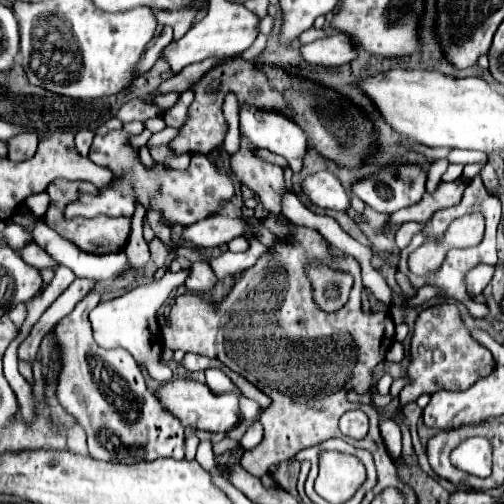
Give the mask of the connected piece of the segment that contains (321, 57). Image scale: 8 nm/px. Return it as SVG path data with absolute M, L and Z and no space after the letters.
M334 33L324 39L316 39L308 45L300 47L300 55L310 65L326 65L326 67L338 67L354 61L358 57L356 47L350 43L348 35Z

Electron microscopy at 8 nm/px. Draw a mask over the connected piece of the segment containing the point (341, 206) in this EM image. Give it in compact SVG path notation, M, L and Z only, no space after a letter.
M328 171L304 177L302 193L308 197L310 203L314 203L322 209L330 209L330 211L348 211L350 209L348 191Z

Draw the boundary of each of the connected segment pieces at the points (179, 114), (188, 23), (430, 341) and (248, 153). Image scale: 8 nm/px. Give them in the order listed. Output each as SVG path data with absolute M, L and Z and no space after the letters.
M178 97L176 105L164 111L162 119L166 121L166 125L168 125L168 127L180 127L180 123L182 123L182 121L186 121L188 105L192 103L192 99L194 99L194 97Z
M186 7L182 11L174 11L174 13L176 14L163 16L163 11L157 11L154 15L158 24L169 25L174 29L174 39L180 39L192 27L198 11L194 7Z
M438 303L418 313L414 333L410 339L410 365L408 379L410 383L400 393L400 403L416 401L422 393L436 393L440 389L462 391L468 389L478 379L490 375L496 363L492 353L478 343L466 329L462 315L456 303Z
M240 137L240 149L230 155L230 173L242 185L250 187L270 215L280 217L280 199L286 191L282 167L258 157L258 147Z

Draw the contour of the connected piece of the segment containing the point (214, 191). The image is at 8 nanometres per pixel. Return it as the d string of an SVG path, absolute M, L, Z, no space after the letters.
M112 131L108 135L96 135L94 143L90 147L88 157L108 167L112 173L116 173L120 179L116 179L114 185L102 187L98 195L80 195L76 201L72 201L66 207L66 217L82 215L82 217L94 217L98 213L106 213L112 217L132 217L134 203L142 203L146 209L160 211L164 219L168 219L172 225L192 225L200 219L206 219L208 215L214 215L220 211L220 201L230 199L234 195L234 183L226 171L222 171L216 161L210 155L196 153L190 161L190 167L186 171L176 171L170 167L162 167L162 163L154 163L154 169L146 169L140 163L138 151L132 149L128 143L126 131Z

